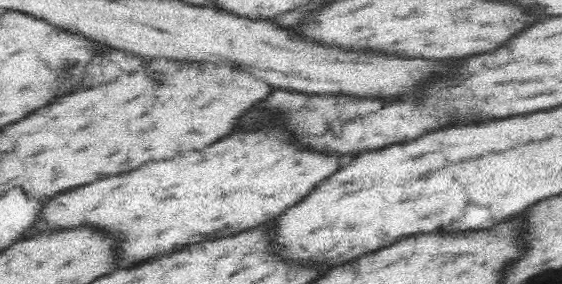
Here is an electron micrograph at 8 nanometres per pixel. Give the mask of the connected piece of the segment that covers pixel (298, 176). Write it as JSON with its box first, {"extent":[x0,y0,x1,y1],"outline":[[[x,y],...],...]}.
{"extent":[29,132,339,264],"outline":[[[259,132],[257,134],[241,134],[241,136],[233,136],[233,138],[225,138],[221,142],[215,142],[201,152],[191,152],[191,154],[175,158],[175,160],[151,162],[151,164],[145,164],[145,166],[141,166],[133,172],[127,172],[123,176],[97,180],[89,186],[81,186],[81,188],[75,188],[71,192],[57,194],[55,198],[49,200],[49,206],[45,206],[45,214],[41,214],[41,222],[37,222],[37,226],[33,226],[33,230],[29,230],[29,234],[37,234],[37,230],[53,230],[53,226],[81,226],[81,222],[93,222],[93,226],[105,226],[105,230],[121,230],[121,238],[125,238],[125,242],[121,242],[121,250],[125,250],[125,254],[121,254],[121,258],[125,258],[125,262],[129,262],[129,264],[143,262],[145,258],[157,258],[157,254],[173,254],[173,250],[179,250],[181,246],[185,246],[189,242],[203,242],[209,238],[225,238],[225,234],[237,234],[237,230],[251,230],[253,226],[261,226],[263,222],[279,216],[285,208],[297,204],[303,196],[307,196],[313,190],[313,186],[317,182],[331,176],[337,168],[339,168],[339,158],[319,156],[319,154],[297,150],[291,144],[287,144],[279,134],[259,134]]]}

